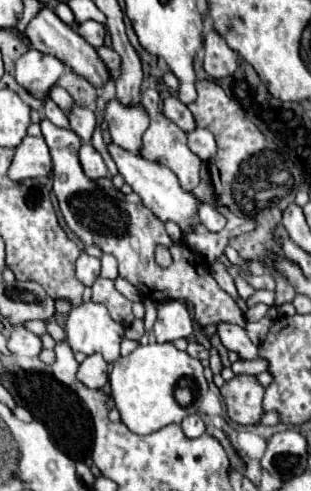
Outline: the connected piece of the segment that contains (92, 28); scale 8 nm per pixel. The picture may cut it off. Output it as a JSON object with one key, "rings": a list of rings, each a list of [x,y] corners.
{"rings":[[[85,21],[85,25],[79,27],[77,31],[87,43],[91,43],[93,47],[101,47],[103,39],[105,39],[105,27],[97,21]]]}

